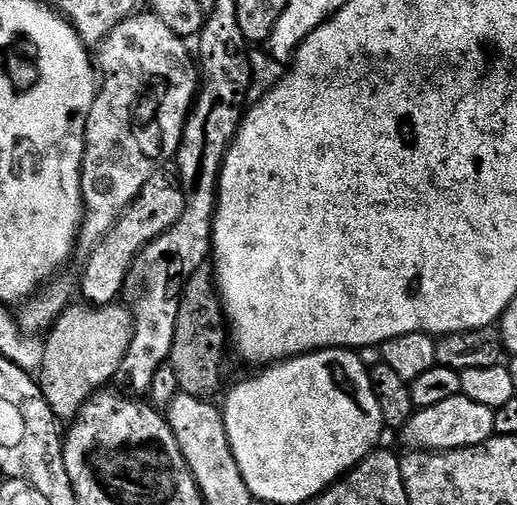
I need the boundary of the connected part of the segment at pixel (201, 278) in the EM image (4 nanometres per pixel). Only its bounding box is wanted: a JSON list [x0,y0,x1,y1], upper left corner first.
[170,268,230,399]

